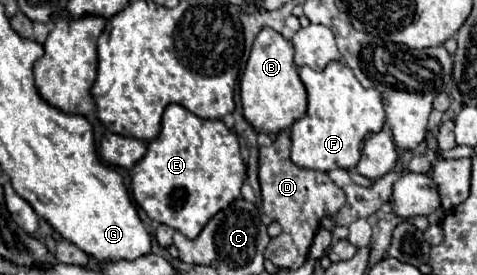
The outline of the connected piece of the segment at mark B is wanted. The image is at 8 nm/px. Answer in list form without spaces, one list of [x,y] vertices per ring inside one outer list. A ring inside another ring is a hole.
[[[263,29],[251,49],[245,71],[239,81],[243,117],[255,131],[261,133],[279,133],[291,127],[307,111],[307,93],[297,75],[297,65],[293,63],[293,47],[281,33],[273,29]]]

